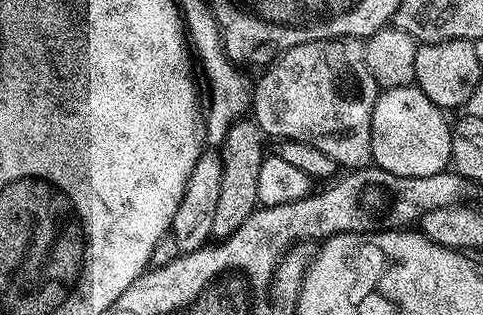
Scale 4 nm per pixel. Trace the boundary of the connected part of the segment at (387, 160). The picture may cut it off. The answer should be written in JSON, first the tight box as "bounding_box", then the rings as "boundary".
{"bounding_box":[370,86,451,178],"boundary":[[[400,86],[379,91],[372,110],[370,127],[370,158],[377,167],[397,176],[424,178],[428,174],[447,171],[450,164],[451,121],[446,121],[447,113],[435,106],[417,86]]]}

